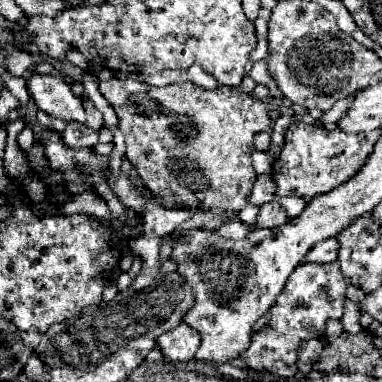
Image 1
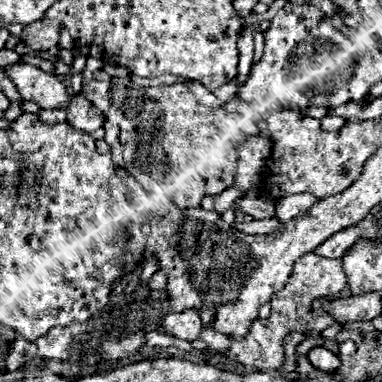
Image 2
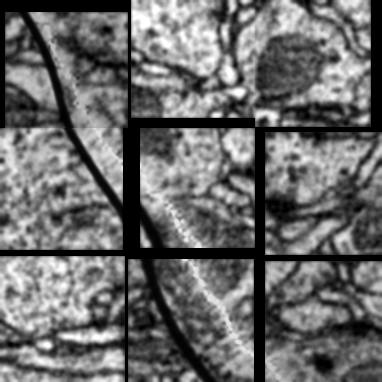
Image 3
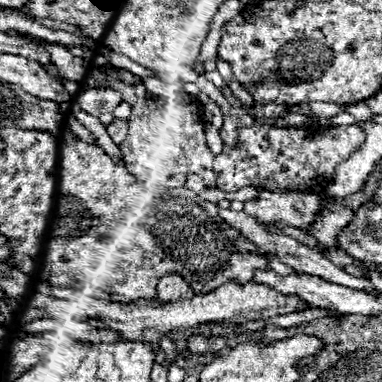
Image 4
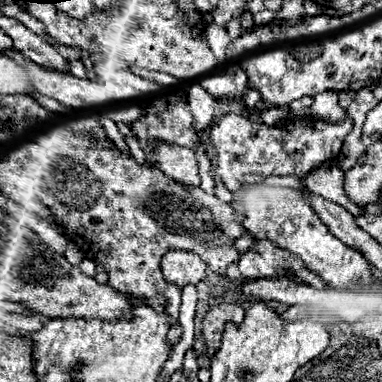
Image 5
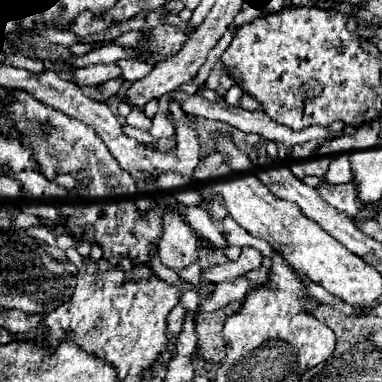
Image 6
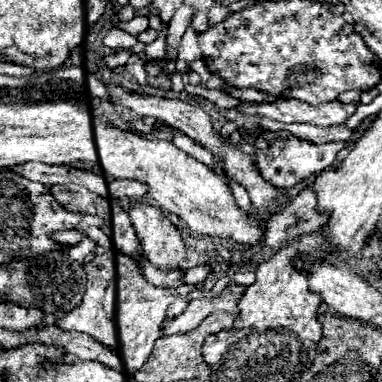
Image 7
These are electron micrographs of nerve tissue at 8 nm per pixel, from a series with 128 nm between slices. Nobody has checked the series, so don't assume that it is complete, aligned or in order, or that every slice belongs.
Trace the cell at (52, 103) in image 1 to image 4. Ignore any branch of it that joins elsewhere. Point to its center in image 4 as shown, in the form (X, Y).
(33, 79)

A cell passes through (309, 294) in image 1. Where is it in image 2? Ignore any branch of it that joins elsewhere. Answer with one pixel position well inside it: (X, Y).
(314, 276)

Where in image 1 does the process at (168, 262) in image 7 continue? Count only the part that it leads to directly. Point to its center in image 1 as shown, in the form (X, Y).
(181, 344)

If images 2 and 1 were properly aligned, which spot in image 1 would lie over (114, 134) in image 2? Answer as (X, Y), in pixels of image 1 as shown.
(124, 132)

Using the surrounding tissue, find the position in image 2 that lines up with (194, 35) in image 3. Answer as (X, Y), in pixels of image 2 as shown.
(196, 50)

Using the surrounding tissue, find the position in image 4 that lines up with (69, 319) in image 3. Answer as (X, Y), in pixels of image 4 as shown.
(37, 313)

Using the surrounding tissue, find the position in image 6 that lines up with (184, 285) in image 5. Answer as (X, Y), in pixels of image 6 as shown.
(183, 289)

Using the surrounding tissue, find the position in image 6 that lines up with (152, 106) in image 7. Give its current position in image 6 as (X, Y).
(166, 113)

